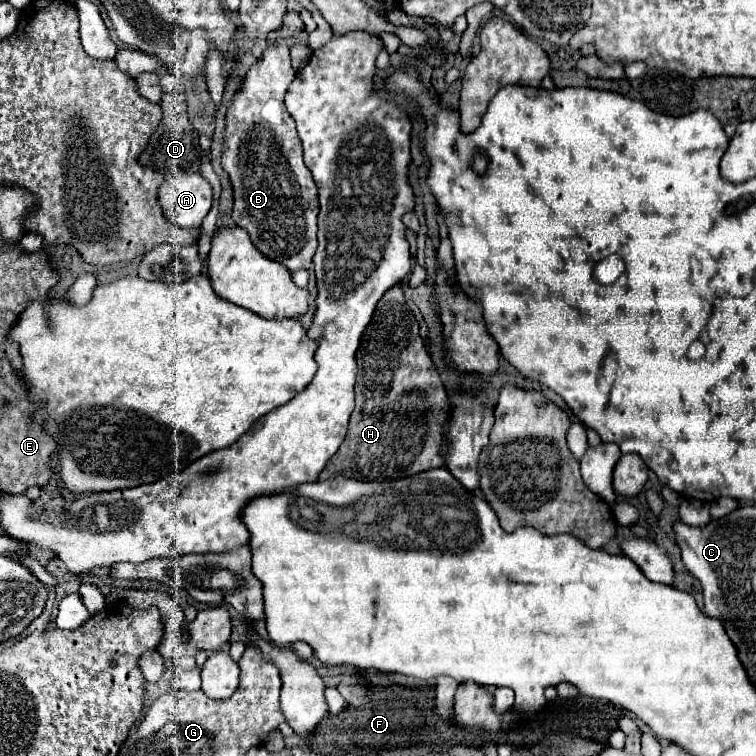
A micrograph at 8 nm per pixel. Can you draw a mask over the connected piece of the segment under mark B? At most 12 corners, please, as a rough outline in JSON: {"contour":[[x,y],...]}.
{"contour":[[269,44],[227,104],[235,224],[311,268],[317,188]]}

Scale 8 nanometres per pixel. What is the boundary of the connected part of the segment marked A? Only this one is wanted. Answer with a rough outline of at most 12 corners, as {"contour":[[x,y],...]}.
{"contour":[[177,172],[159,204],[179,228],[199,228],[213,208],[201,174]]}

